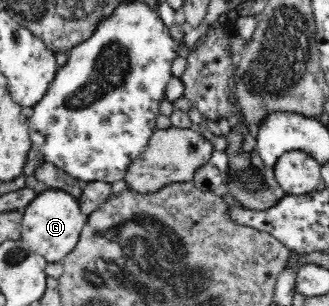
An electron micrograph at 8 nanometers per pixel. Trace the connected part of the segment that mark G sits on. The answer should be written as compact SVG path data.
M48 188L37 194L25 207L20 238L29 248L45 257L48 263L59 262L75 248L87 219L87 215L81 212L75 195L67 191Z

